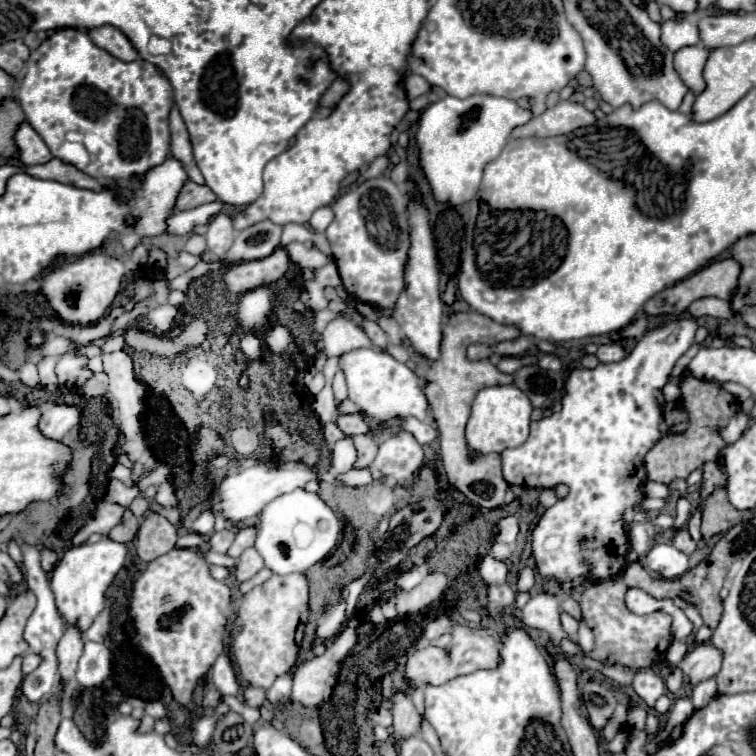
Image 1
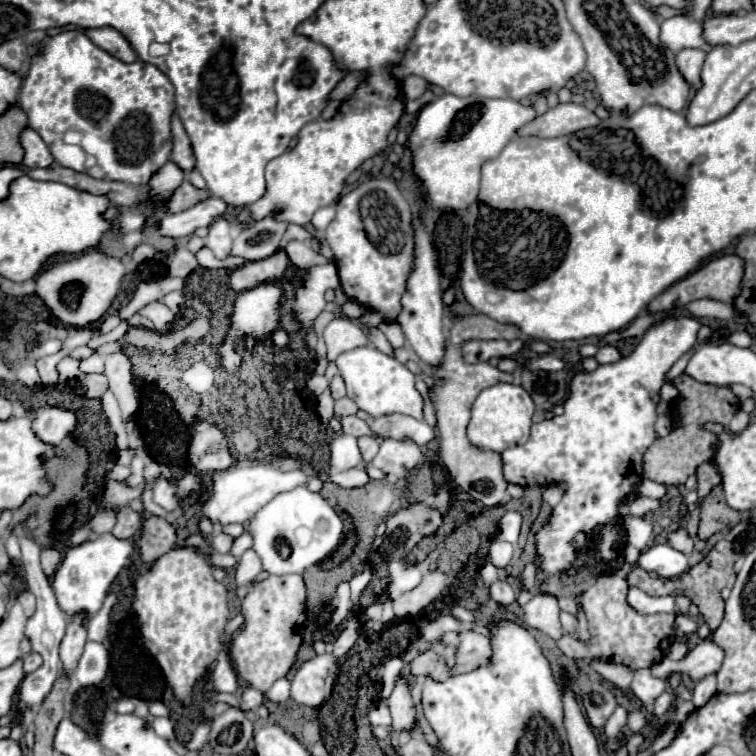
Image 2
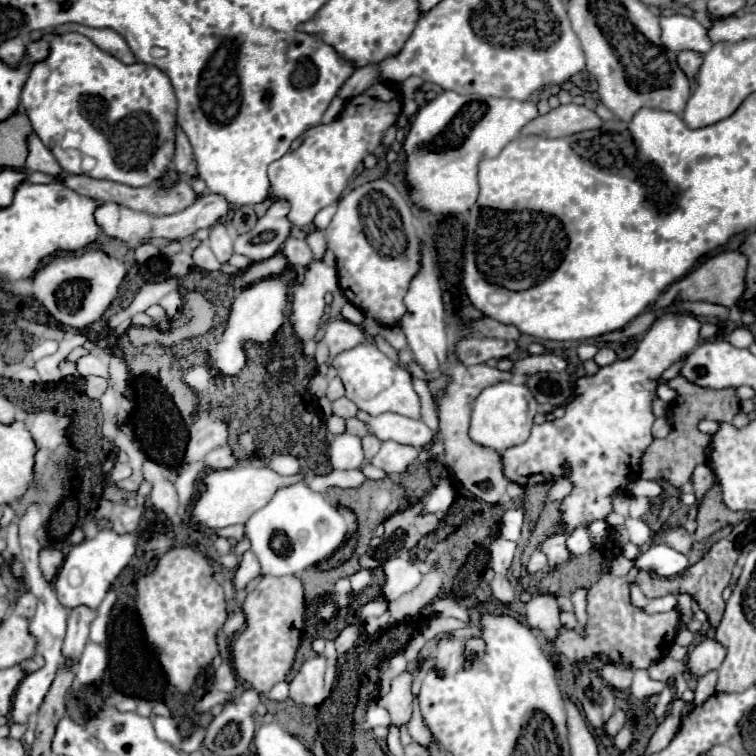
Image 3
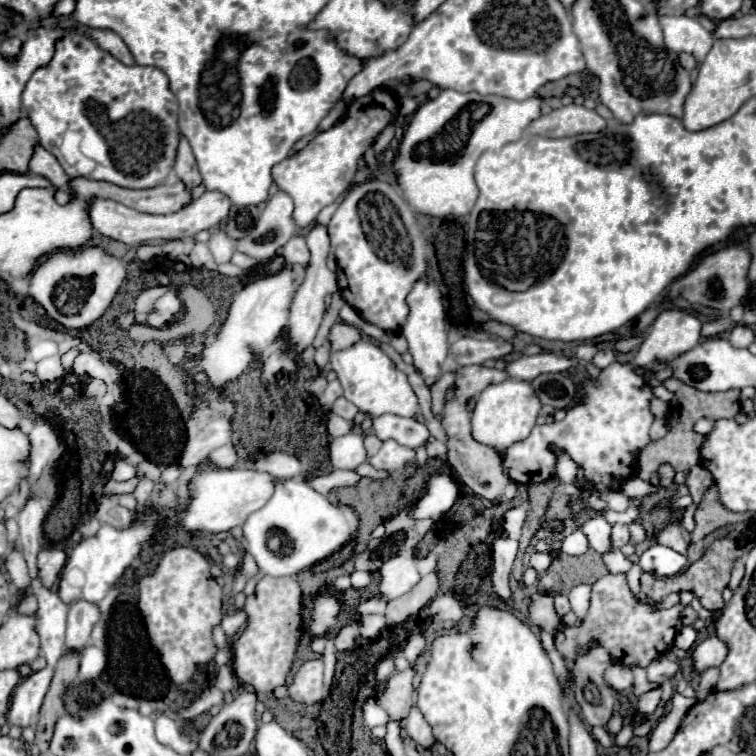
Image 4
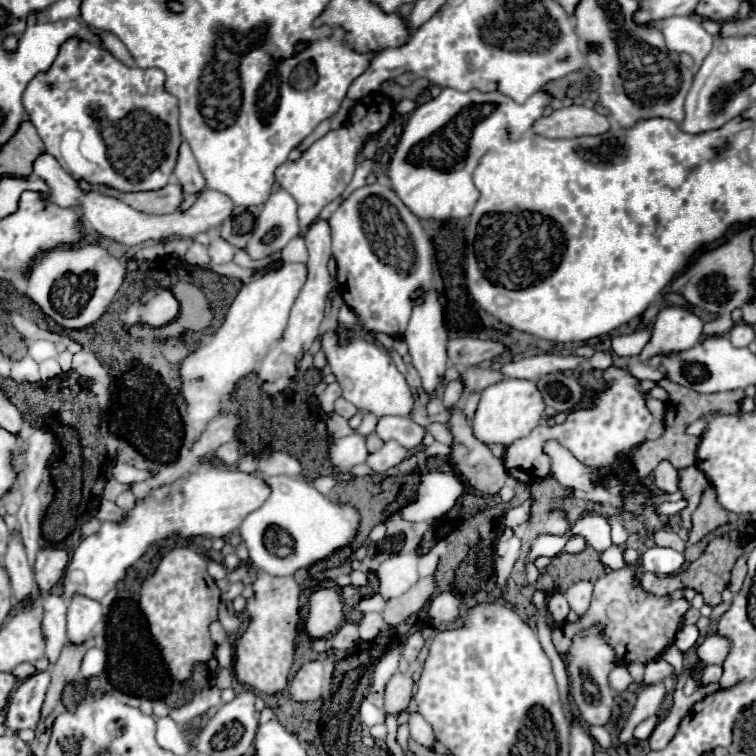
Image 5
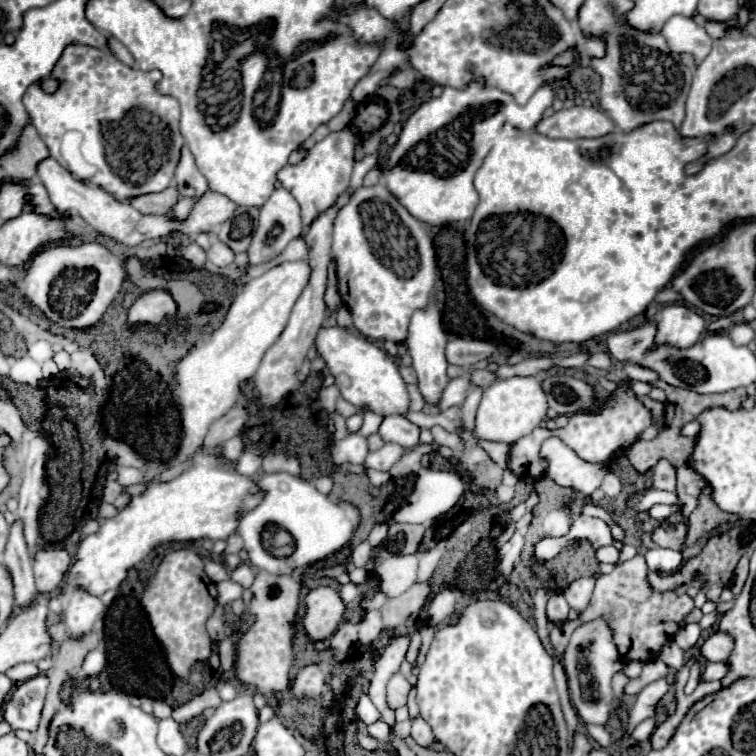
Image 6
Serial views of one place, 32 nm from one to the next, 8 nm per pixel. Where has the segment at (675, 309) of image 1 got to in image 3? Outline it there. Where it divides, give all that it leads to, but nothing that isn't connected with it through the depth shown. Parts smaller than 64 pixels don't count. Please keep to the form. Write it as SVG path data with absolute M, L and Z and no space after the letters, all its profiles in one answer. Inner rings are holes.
M720 252L712 258L708 258L706 262L702 262L698 268L694 268L688 276L680 278L678 282L674 282L654 304L652 308L666 308L670 306L674 300L690 300L690 302L714 302L714 304L722 304L722 306L736 306L738 300L744 294L744 276L746 276L746 256L742 256L740 252Z

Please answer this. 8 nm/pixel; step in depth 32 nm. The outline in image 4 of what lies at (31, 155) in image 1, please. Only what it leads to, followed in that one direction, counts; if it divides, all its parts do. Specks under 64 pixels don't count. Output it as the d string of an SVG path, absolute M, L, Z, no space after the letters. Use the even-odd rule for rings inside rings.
M40 144L34 146L34 154L32 154L32 160L28 164L28 170L34 174L46 176L50 180L50 184L58 188L56 200L60 204L66 204L70 200L70 196L74 194L74 190L70 188L70 176L62 170L58 160L44 146L40 146Z

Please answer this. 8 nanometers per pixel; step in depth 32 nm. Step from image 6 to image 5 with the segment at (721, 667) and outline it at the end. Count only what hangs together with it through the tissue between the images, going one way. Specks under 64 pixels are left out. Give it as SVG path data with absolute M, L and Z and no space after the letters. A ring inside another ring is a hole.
M706 666L702 670L702 678L700 678L700 686L708 686L712 682L718 682L722 676L722 666Z

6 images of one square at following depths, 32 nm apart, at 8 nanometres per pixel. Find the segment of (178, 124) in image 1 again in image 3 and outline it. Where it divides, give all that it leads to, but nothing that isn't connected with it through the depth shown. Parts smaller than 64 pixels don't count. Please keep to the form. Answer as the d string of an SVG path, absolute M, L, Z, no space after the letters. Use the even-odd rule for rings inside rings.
M176 124L176 150L174 150L172 164L174 164L174 170L178 170L182 176L194 176L196 174L196 160L194 160L190 142L178 124Z

